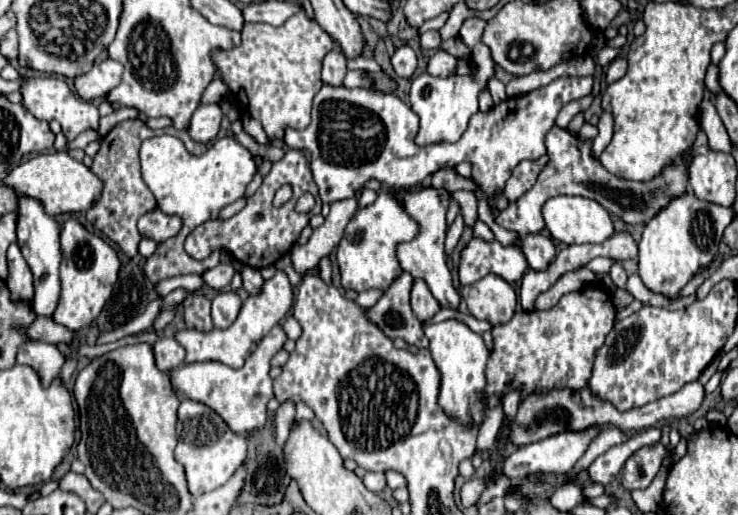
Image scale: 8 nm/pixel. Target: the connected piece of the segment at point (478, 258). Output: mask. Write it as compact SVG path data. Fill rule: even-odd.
M473 237L461 251L459 281L465 287L489 273L495 273L513 285L523 277L527 267L529 265L521 247L501 247L499 241L485 243Z

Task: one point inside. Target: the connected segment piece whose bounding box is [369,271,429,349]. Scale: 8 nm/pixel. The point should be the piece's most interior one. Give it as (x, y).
(392, 312)

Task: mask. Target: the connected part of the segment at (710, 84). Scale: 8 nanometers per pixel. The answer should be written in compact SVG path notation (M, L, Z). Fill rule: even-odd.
M711 65L711 67L707 69L705 87L711 91L711 95L719 95L719 93L721 93L721 87L719 87L719 81L717 81L717 65Z

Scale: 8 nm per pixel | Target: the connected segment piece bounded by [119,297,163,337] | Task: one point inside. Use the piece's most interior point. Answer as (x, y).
(143, 322)

